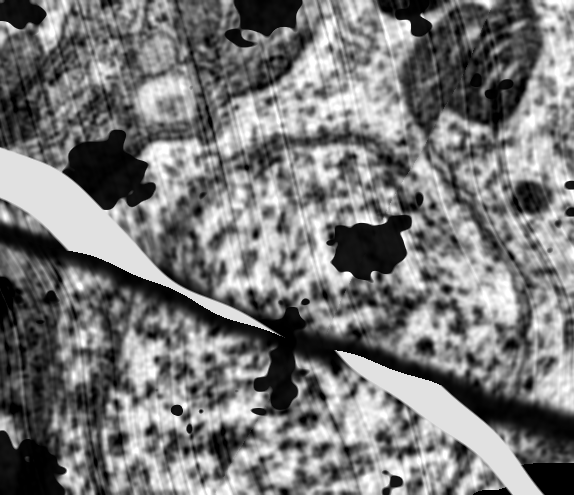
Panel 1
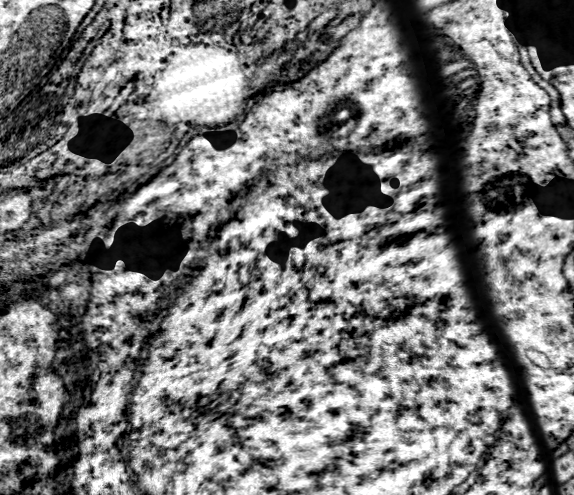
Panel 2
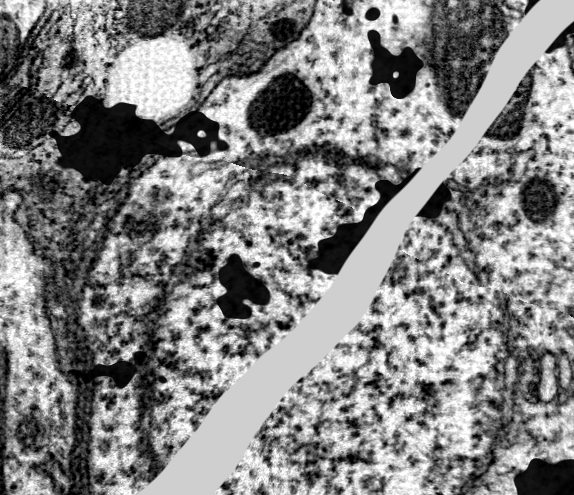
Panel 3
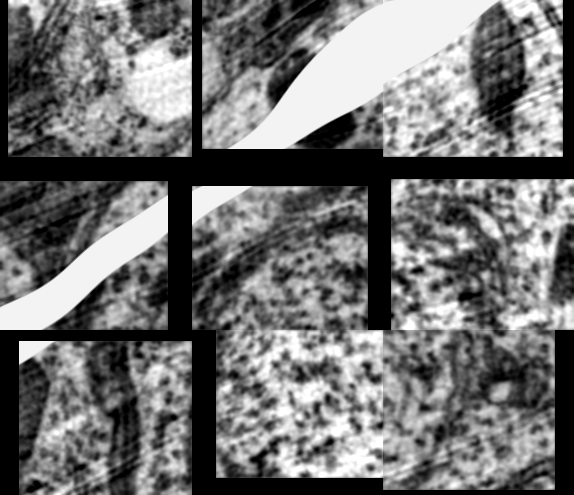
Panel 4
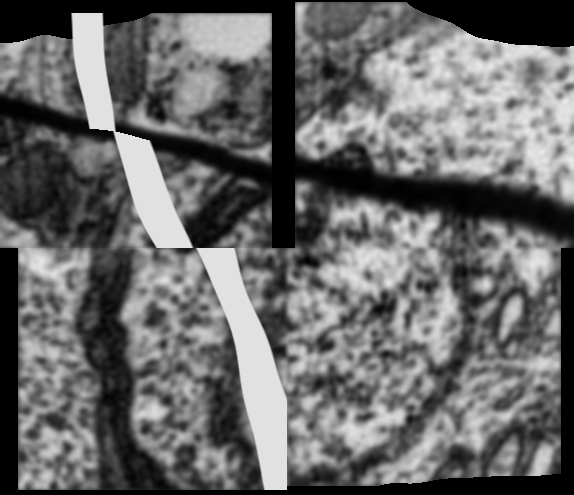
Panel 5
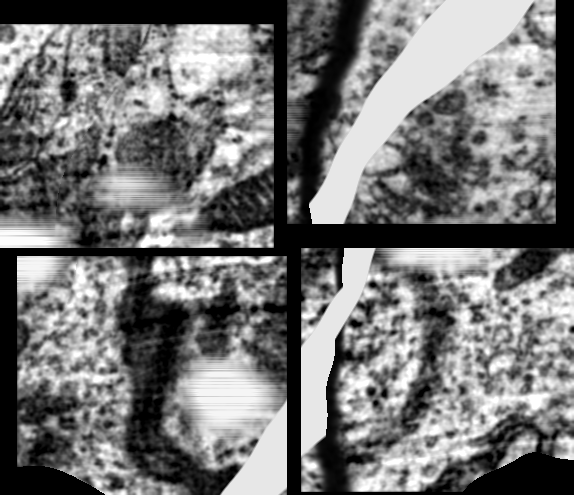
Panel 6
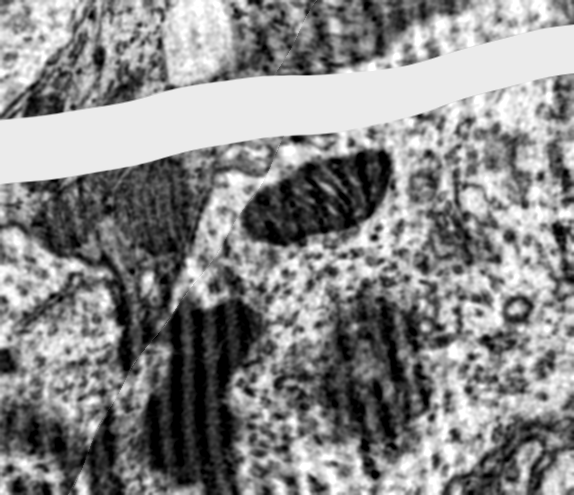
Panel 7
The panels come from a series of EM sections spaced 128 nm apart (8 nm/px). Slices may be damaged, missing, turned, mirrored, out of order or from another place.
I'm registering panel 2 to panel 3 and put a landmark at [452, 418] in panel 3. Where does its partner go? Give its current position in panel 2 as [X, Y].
[457, 389]

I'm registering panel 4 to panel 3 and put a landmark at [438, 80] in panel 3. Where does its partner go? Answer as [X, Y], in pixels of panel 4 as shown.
[462, 105]

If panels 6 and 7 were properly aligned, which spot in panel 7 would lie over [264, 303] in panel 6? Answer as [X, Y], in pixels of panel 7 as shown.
[264, 337]

